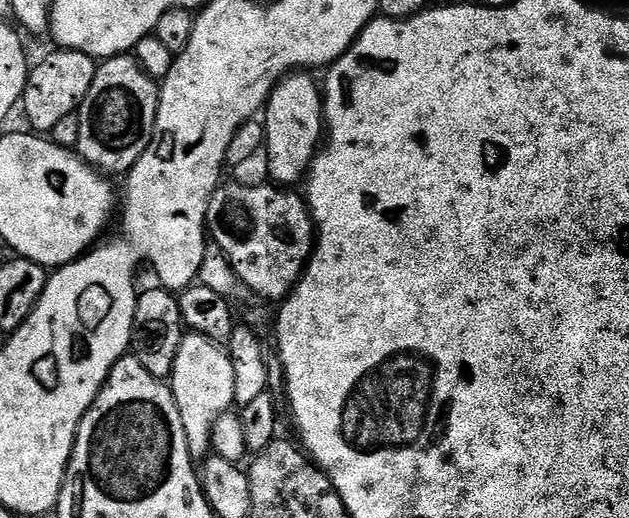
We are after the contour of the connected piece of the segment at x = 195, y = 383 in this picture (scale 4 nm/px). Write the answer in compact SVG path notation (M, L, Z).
M184 333L181 348L177 348L177 360L173 364L169 385L181 416L181 428L185 428L185 440L189 444L191 457L195 460L206 459L212 453L213 424L217 424L220 416L235 406L230 353L204 334Z

